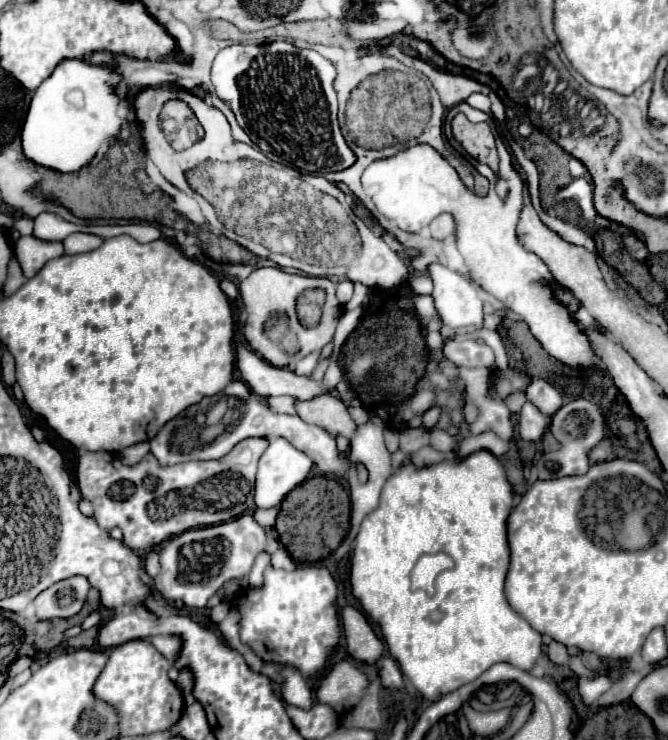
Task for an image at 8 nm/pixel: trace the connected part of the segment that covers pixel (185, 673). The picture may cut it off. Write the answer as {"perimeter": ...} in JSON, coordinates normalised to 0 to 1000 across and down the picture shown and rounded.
{"perimeter":[[[269,903],[263,924],[266,924],[266,930],[275,938],[287,938],[287,930],[290,930],[290,911],[287,911],[287,905],[284,903]]]}

